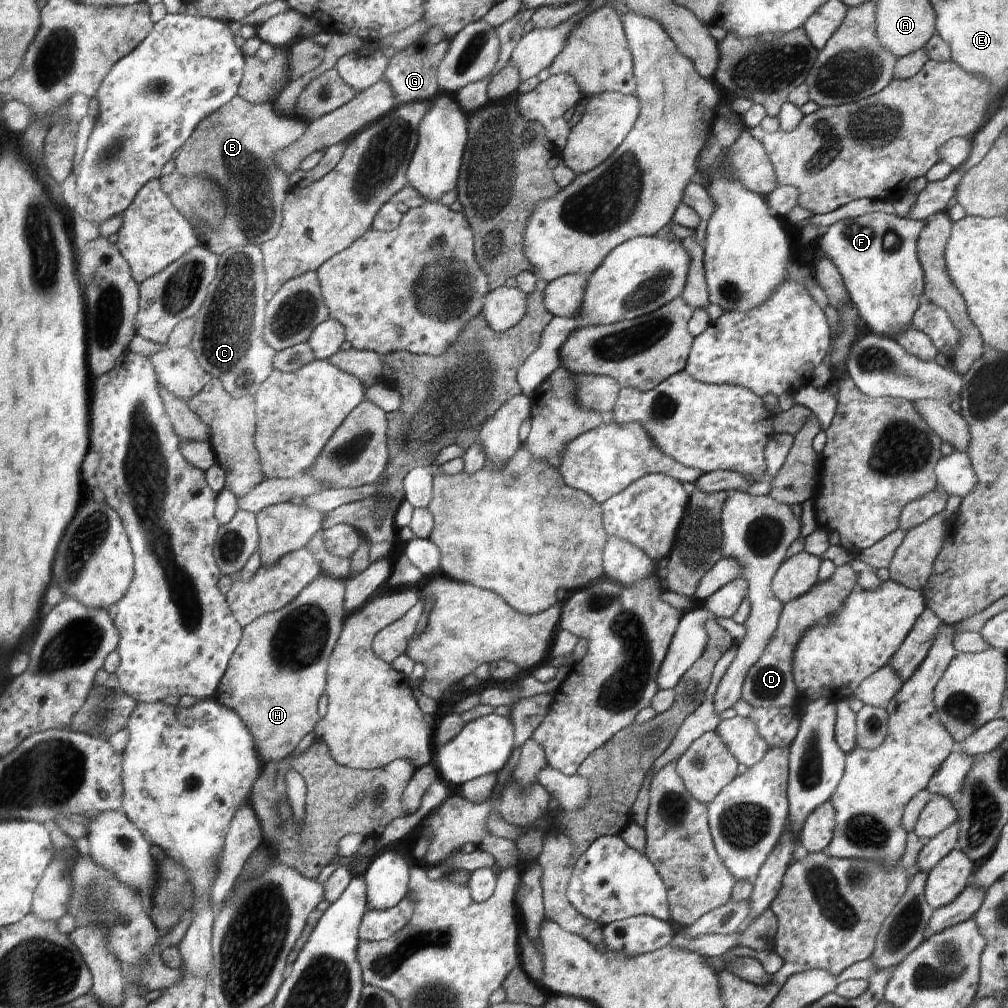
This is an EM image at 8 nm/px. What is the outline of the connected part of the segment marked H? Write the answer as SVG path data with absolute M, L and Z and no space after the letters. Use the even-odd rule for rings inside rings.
M321 574L292 603L278 611L262 615L245 627L245 636L237 652L234 652L216 699L246 720L257 739L258 752L266 762L284 760L319 723L320 716L316 706L326 688L328 658L334 644L338 642L338 634L343 631L345 604L342 602L345 602L346 582L347 580L336 580Z

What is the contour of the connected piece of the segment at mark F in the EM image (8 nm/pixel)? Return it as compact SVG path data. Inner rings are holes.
M868 212L856 218L838 220L819 233L815 253L834 262L859 318L869 325L867 330L894 337L912 326L912 316L918 310L920 296L925 292L925 273L921 267L920 254L917 252L917 242L928 220L930 218L912 220L884 212Z

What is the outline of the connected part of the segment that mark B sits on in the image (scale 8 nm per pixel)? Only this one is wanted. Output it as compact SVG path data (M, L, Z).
M238 95L220 111L214 112L205 122L202 122L194 136L181 148L175 159L176 171L183 175L208 174L212 176L228 196L228 214L220 226L204 224L197 232L201 235L202 242L216 254L223 255L231 248L246 246L246 244L264 244L281 232L284 223L284 202L288 198L288 182L284 182L284 174L270 174L272 154L276 156L280 148L290 146L290 142L300 139L300 132L304 132L308 121L298 117L284 116L274 112L272 104L250 104Z

